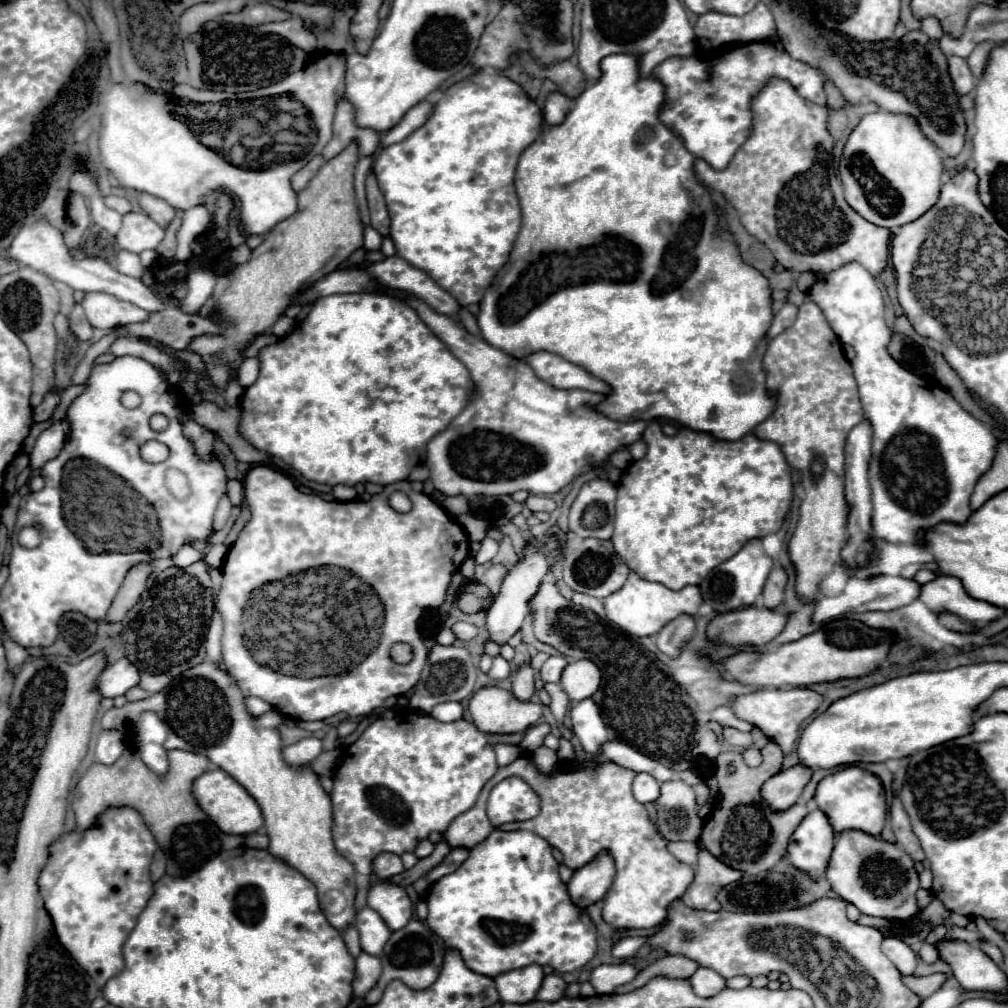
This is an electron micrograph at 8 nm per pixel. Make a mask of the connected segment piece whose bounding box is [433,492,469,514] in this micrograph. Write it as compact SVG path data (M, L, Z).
M435 492L433 496L435 496L435 498L439 498L439 500L445 504L445 508L447 508L447 510L451 510L451 512L455 512L455 514L463 514L463 512L467 512L467 510L469 510L469 502L467 502L467 498L465 498L465 496L445 498L445 496L443 496L443 494L439 494L439 492Z

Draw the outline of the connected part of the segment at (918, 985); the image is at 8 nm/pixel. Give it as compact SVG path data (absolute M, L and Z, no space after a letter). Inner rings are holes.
M931 974L931 976L903 976L905 986L909 986L909 990L913 990L919 998L927 998L931 996L943 982L945 982L945 974Z

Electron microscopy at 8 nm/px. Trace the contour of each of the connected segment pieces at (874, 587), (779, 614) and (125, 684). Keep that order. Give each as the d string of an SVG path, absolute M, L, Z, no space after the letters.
M851 576L849 584L845 588L845 594L835 596L835 598L819 598L815 604L815 622L827 622L827 620L835 620L841 614L849 614L849 612L869 612L869 610L895 610L903 604L911 604L913 600L917 600L921 594L921 584L915 580L907 580L901 576L869 576L869 578L857 578Z
M749 606L743 610L733 610L715 616L707 626L707 636L711 640L723 640L731 646L765 646L781 630L789 612L785 608L757 608Z
M119 658L115 664L107 666L97 682L97 690L103 698L123 696L129 688L139 684L139 670L129 662L129 658Z

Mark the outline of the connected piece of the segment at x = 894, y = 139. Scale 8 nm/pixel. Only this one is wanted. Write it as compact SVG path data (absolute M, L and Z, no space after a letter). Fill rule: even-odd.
M865 114L847 138L839 160L847 204L865 220L897 228L923 216L939 198L943 156L907 114Z

